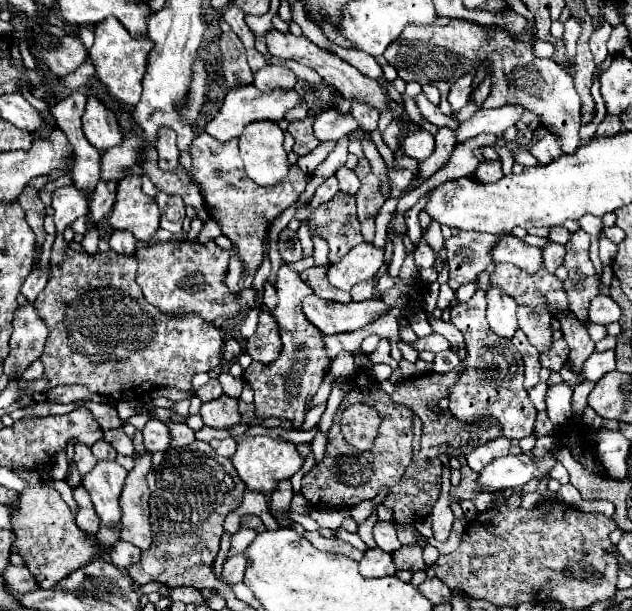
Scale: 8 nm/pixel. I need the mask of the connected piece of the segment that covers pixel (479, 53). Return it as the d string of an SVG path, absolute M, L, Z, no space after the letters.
M439 18L433 26L407 26L399 40L393 42L393 46L385 52L387 62L397 68L397 74L405 82L419 82L419 84L431 84L437 88L441 82L453 82L453 72L469 72L475 68L483 68L491 72L491 92L483 104L483 108L501 108L505 104L519 104L527 110L537 112L543 116L543 122L549 124L549 130L555 132L563 144L565 154L573 154L579 146L579 126L581 126L581 104L579 94L573 88L573 78L559 66L557 62L549 58L537 58L533 56L533 44L513 38L501 28L489 28L473 20L459 20L459 18Z

